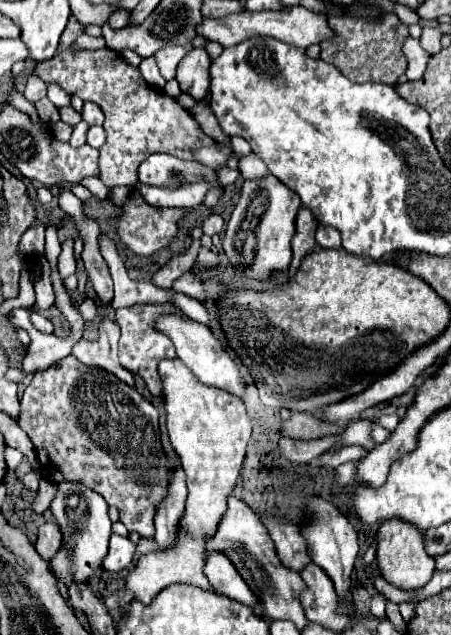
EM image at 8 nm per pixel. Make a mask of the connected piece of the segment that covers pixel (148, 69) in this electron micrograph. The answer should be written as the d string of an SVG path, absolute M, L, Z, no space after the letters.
M154 56L144 58L144 60L140 62L140 72L144 74L144 80L146 80L150 86L154 86L157 89L162 89L166 84L166 80L160 74L158 66L156 66Z

